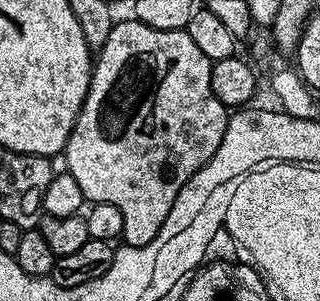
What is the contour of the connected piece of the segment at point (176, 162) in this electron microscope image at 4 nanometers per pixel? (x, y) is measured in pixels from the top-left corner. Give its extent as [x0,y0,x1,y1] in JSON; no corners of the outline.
[65,18,229,246]

